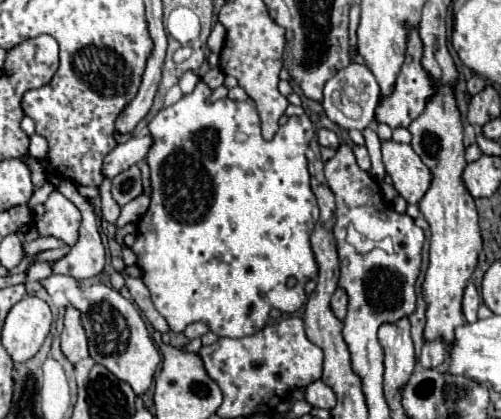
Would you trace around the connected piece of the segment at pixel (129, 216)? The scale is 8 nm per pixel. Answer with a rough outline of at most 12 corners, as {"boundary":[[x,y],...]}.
{"boundary":[[144,191],[122,207],[116,227],[138,221],[150,205],[150,193]]}

